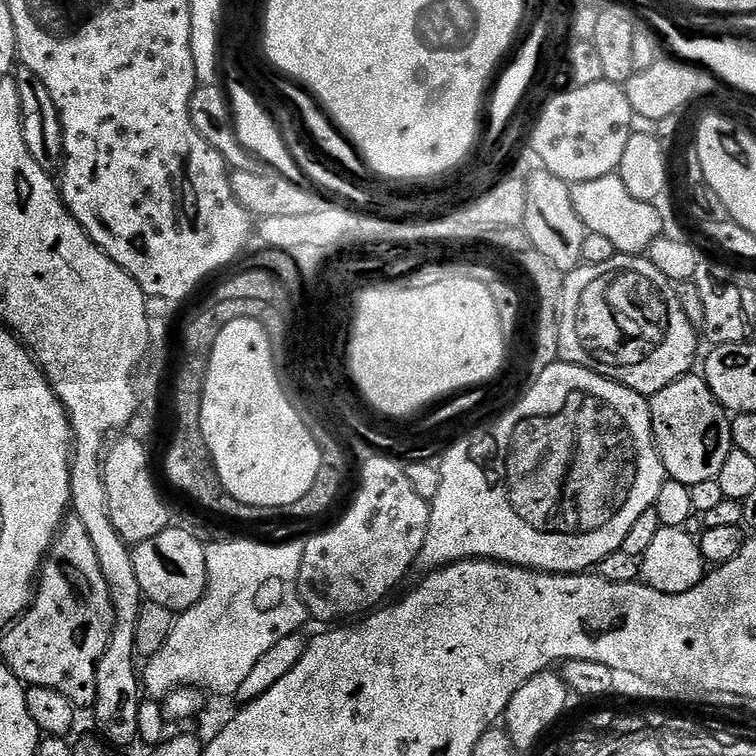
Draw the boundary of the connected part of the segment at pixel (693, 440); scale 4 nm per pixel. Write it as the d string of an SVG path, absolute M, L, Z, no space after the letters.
M689 374L670 382L670 386L658 390L651 396L650 403L652 405L652 429L656 439L656 449L660 452L667 479L677 480L689 486L698 482L714 480L734 447L732 422L729 413L714 398L714 394L703 375Z

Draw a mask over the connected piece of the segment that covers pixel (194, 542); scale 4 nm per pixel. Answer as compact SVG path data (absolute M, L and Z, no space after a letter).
M169 526L162 534L135 545L132 548L134 574L138 574L138 586L142 586L145 597L151 603L166 606L173 614L179 614L194 607L204 597L204 591L208 589L205 547L205 541L200 541L194 533L187 532L184 528L175 528L175 526Z

